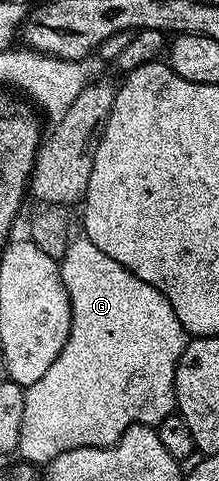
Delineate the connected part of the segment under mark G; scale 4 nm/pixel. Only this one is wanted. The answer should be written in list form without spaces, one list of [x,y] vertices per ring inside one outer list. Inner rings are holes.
[[[83,233],[77,235],[77,239],[76,236],[69,238],[66,253],[58,261],[60,265],[60,276],[66,285],[66,291],[70,297],[70,307],[72,309],[70,337],[66,341],[62,353],[58,353],[54,365],[50,365],[50,369],[46,369],[46,373],[42,373],[42,377],[38,377],[38,381],[34,381],[34,385],[26,388],[29,396],[44,395],[46,402],[53,403],[54,406],[60,407],[60,411],[53,413],[52,423],[48,423],[48,419],[44,415],[32,415],[31,406],[26,405],[22,409],[22,433],[18,437],[16,451],[21,460],[33,465],[47,465],[52,462],[54,457],[58,457],[70,449],[109,447],[111,443],[116,443],[122,437],[122,433],[126,433],[126,429],[137,425],[158,425],[166,416],[173,414],[176,405],[176,394],[174,393],[176,362],[182,357],[182,353],[186,349],[190,338],[188,332],[184,330],[182,321],[178,321],[178,313],[174,313],[170,301],[164,294],[158,289],[154,289],[154,285],[150,285],[146,281],[142,281],[134,273],[130,273],[130,269],[126,269],[118,261],[114,261],[114,257],[106,257],[106,253],[102,253],[102,249],[98,249],[98,245],[94,245],[94,241],[90,241],[87,235]]]

